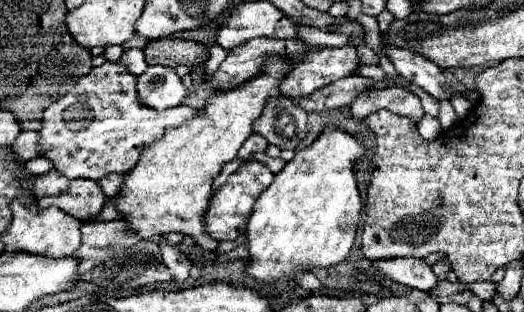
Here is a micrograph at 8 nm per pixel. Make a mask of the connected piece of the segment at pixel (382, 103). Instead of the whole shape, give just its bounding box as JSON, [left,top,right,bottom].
[346,85,424,119]

